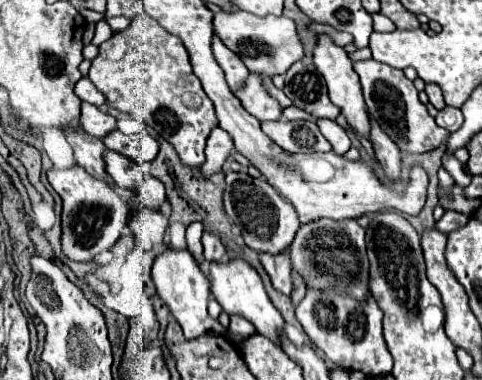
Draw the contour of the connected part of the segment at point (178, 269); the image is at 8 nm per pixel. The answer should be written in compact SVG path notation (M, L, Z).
M166 249L160 257L156 257L152 267L152 279L156 283L156 291L160 299L170 307L170 313L178 319L178 323L184 329L186 339L196 339L200 335L212 333L222 335L224 327L208 315L208 297L210 297L210 283L200 271L196 259L190 255L190 251L172 251Z

